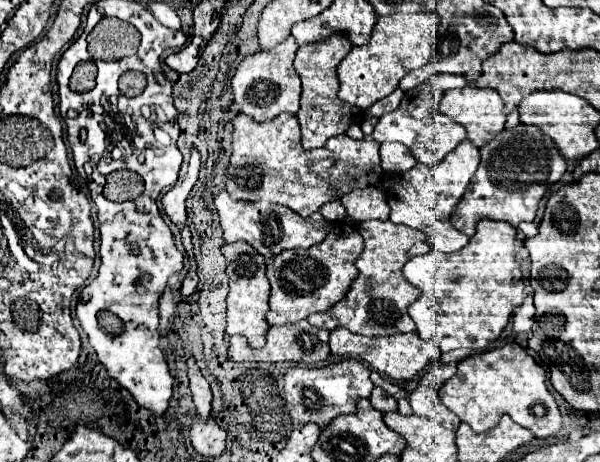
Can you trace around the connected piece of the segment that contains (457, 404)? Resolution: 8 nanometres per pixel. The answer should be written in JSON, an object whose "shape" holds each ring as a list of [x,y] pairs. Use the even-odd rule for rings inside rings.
{"shape":[[[515,344],[493,348],[487,354],[475,354],[461,360],[457,374],[441,388],[441,398],[443,404],[475,432],[495,428],[499,418],[505,414],[509,414],[519,426],[531,430],[535,438],[549,438],[561,430],[559,406],[547,388],[543,366],[537,364],[525,348]]]}

